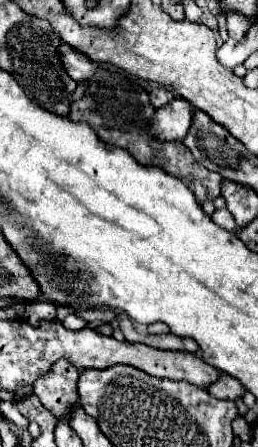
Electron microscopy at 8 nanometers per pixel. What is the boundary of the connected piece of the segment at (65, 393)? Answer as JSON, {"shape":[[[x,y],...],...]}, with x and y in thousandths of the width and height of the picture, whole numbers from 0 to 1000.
{"shape":[[[221,805],[174,841],[136,850],[128,872],[174,913],[190,913],[221,935],[252,935],[267,931],[275,908],[298,904],[298,850],[298,823],[260,805]]]}

